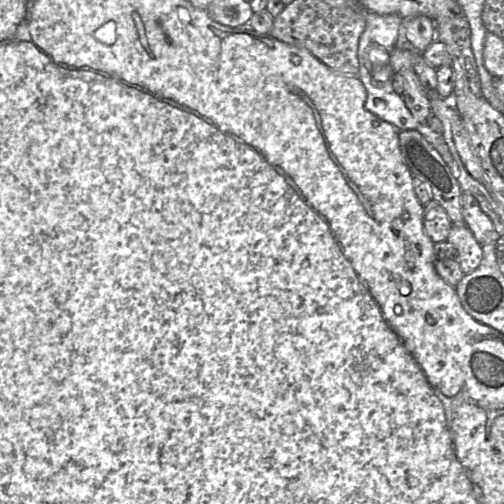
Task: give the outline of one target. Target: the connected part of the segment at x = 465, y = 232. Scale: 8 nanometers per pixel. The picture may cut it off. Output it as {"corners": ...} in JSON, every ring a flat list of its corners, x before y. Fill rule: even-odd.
{"corners":[[453,225,447,241,456,247,460,268,464,275,479,267,483,258,482,245,466,225]]}

